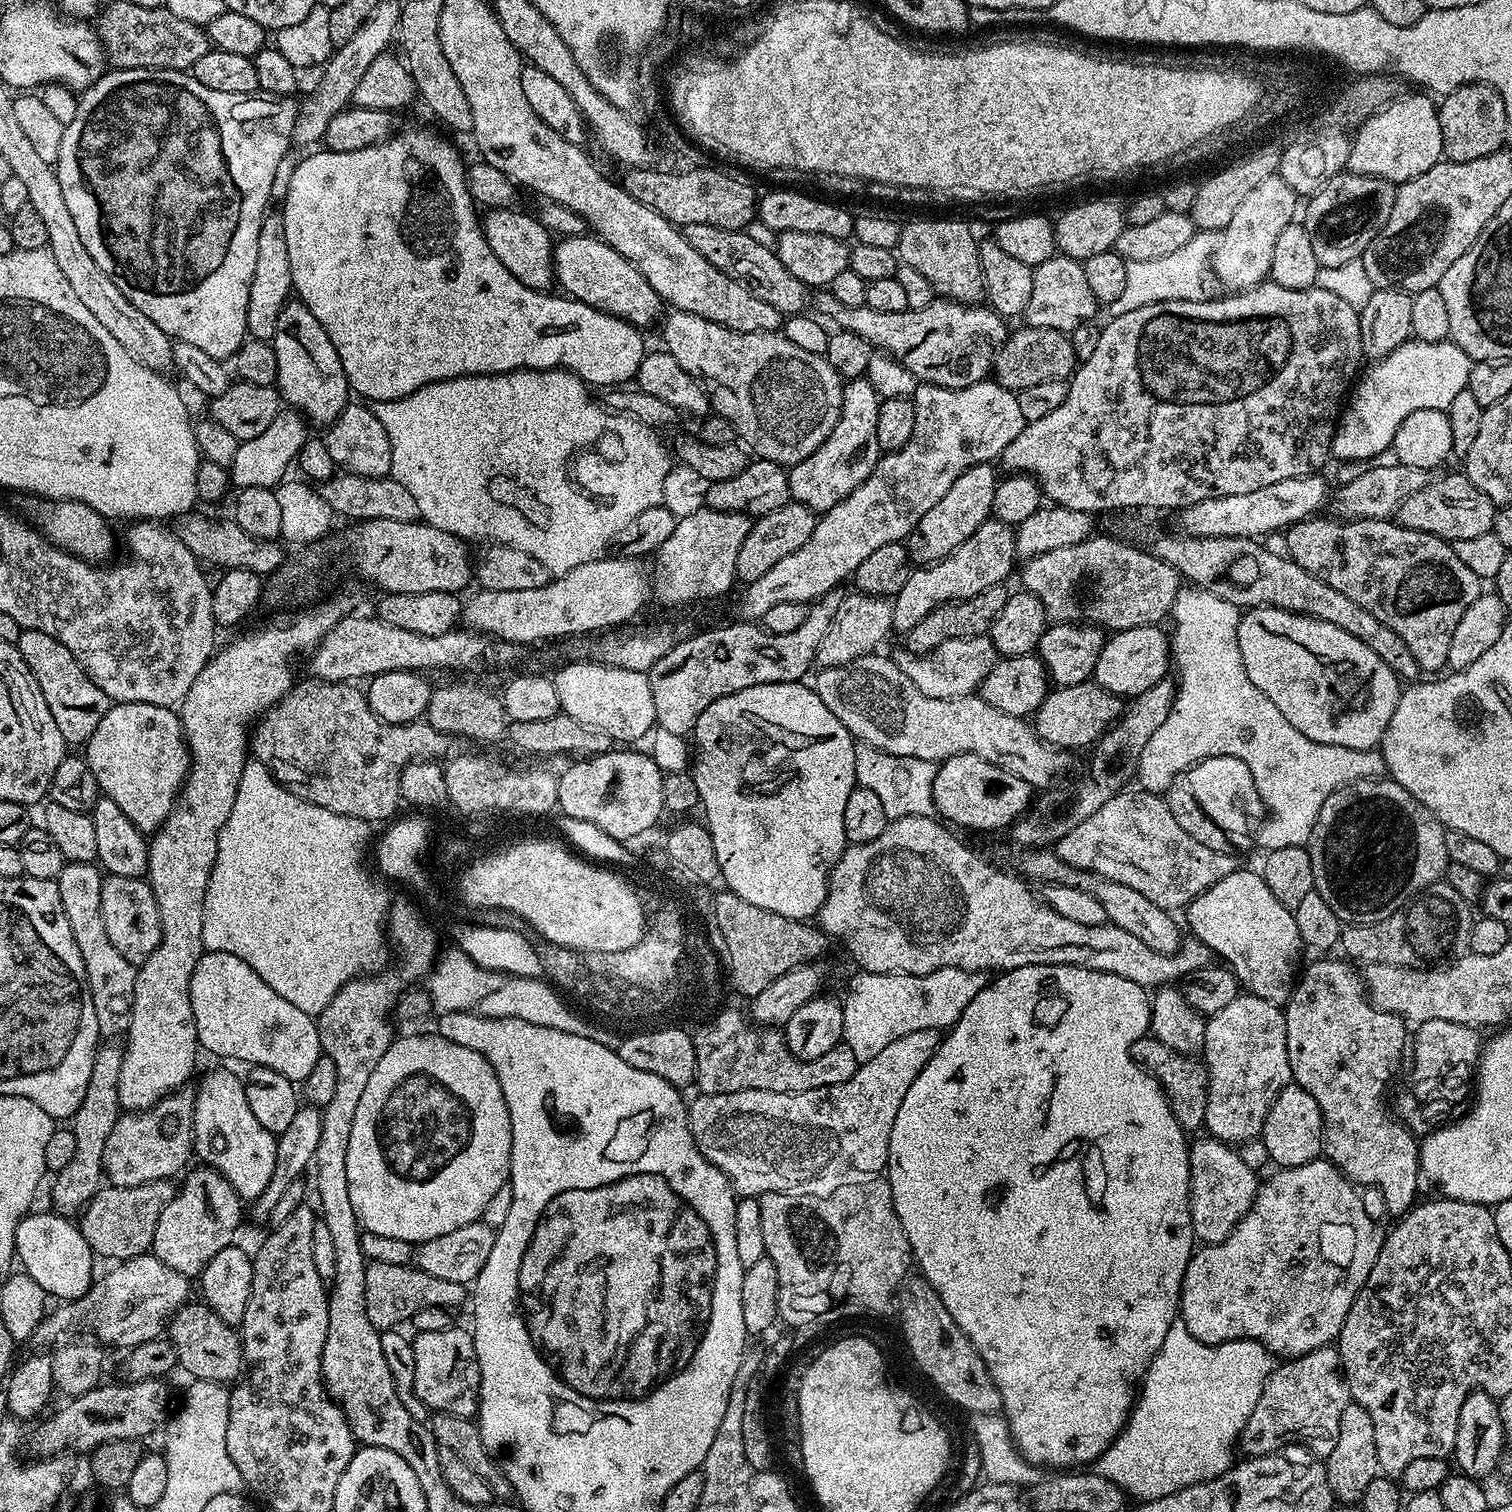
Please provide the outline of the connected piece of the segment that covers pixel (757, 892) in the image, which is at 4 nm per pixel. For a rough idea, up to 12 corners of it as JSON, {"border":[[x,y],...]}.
{"border":[[804,682],[702,710],[727,891],[808,922],[858,744]]}

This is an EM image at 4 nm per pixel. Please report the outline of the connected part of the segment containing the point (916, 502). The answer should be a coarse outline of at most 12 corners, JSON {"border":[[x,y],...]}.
{"border":[[989,378],[920,384],[914,434],[740,596],[811,605],[1022,434]]}

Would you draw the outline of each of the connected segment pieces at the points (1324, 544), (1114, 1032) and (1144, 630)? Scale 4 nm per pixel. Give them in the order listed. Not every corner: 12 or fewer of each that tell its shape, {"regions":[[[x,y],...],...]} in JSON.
{"regions":[[[1395,519],[1300,520],[1302,570],[1390,626],[1425,673],[1482,581]],[[1000,972],[886,1179],[1016,1449],[1099,1460],[1178,1319],[1149,993]],[[1160,624],[1112,632],[1094,683],[1131,698],[1170,672]]]}

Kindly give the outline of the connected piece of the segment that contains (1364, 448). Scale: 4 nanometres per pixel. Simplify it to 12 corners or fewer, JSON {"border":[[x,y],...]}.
{"border":[[1409,338],[1346,400],[1331,455],[1391,449],[1411,412],[1448,409],[1473,363]]}

